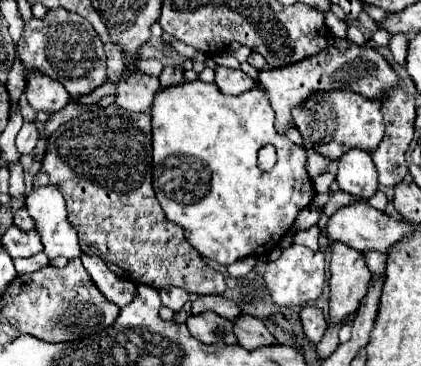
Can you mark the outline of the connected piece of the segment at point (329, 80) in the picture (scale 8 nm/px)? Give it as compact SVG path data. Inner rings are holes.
M335 35L327 37L327 49L323 49L317 55L305 57L297 63L291 63L289 67L277 67L277 69L263 69L259 73L261 85L269 93L269 101L277 113L277 127L281 133L285 133L285 127L293 123L291 119L291 107L295 103L301 103L311 91L317 89L349 89L355 91L367 99L377 99L389 89L399 89L401 77L397 71L387 63L387 59L377 53L369 45L355 45L349 43L349 39L341 39Z

